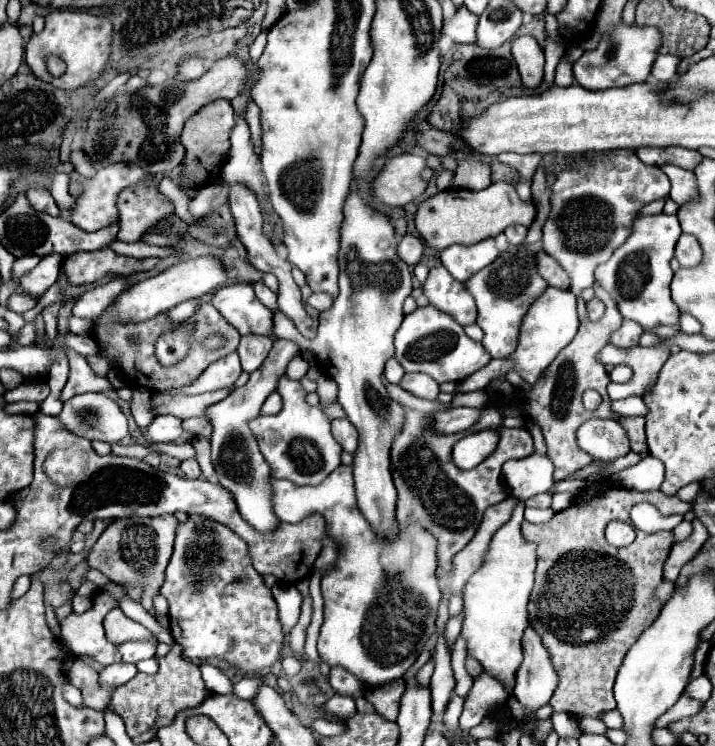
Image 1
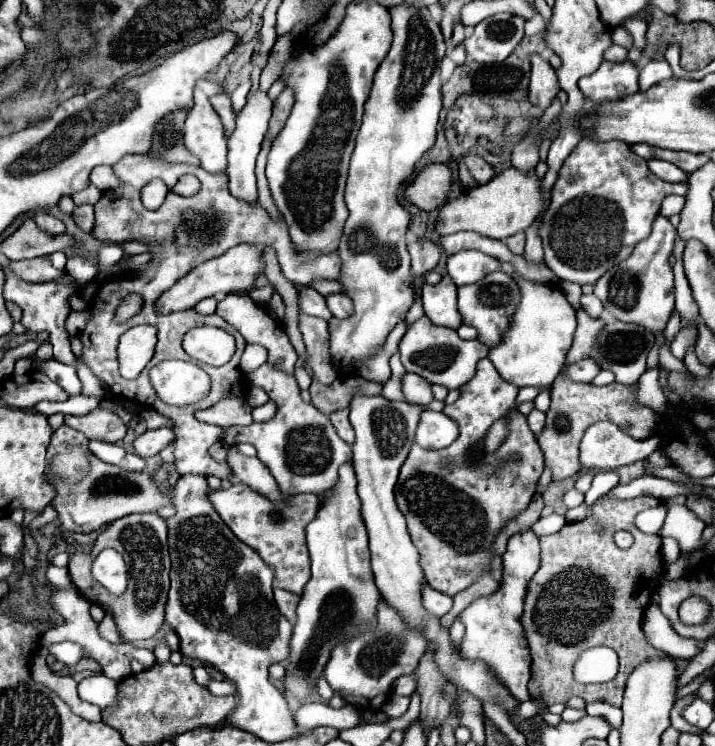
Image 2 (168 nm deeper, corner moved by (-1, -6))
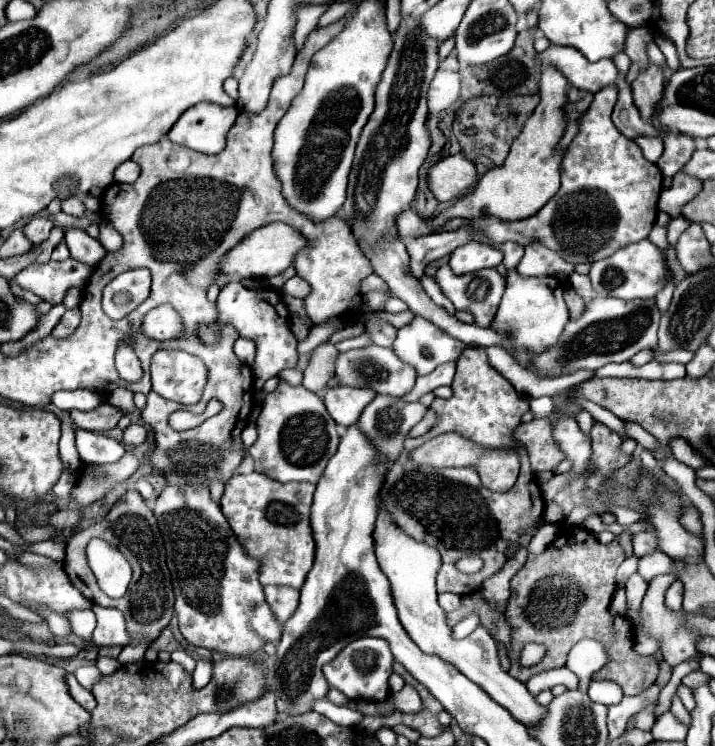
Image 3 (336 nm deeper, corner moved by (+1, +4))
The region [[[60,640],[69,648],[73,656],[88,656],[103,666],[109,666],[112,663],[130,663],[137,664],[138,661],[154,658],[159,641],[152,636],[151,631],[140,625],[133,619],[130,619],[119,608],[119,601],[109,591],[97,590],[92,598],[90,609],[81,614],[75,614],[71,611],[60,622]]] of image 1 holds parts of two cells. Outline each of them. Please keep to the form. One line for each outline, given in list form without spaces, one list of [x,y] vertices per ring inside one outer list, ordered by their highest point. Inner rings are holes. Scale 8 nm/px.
[[[97,590],[92,598],[90,609],[81,614],[75,614],[71,611],[60,622],[60,640],[69,648],[73,656],[88,656],[103,666],[109,666],[112,663],[130,663],[137,664],[138,661],[154,658],[159,641],[156,637],[145,640],[127,641],[120,644],[109,642],[104,633],[103,621],[111,609],[119,608],[119,601],[109,591]]]
[[[120,608],[111,609],[107,613],[103,626],[108,641],[116,644],[152,638],[149,629],[127,617]]]

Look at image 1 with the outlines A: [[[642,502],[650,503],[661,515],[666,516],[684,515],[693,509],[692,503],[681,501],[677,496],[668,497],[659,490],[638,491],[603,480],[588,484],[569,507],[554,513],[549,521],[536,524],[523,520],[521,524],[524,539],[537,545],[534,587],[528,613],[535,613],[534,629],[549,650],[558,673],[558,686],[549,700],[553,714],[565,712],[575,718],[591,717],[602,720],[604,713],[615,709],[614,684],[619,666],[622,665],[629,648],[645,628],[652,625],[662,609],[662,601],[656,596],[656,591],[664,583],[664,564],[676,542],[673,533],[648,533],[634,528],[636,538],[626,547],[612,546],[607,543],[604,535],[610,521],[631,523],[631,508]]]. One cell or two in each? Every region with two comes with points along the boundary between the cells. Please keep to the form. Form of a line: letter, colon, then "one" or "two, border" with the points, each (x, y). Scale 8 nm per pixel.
A: one

